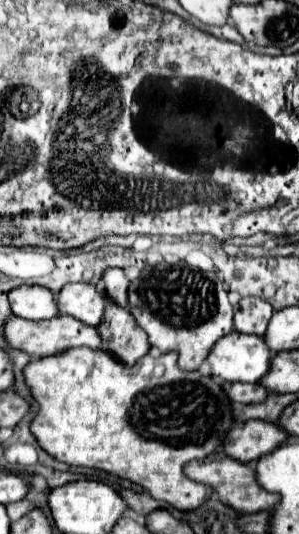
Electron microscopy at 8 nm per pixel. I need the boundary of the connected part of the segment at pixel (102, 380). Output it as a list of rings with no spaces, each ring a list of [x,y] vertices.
[[[75,347],[75,349],[69,349],[69,351],[63,351],[63,353],[57,353],[57,355],[51,355],[51,357],[43,357],[39,361],[31,361],[25,369],[23,369],[23,375],[25,375],[25,385],[29,387],[33,399],[39,403],[39,411],[35,415],[35,419],[31,421],[31,433],[35,435],[37,443],[41,445],[43,451],[47,451],[51,457],[55,457],[57,461],[61,463],[67,463],[67,465],[77,465],[77,467],[89,467],[89,469],[99,469],[99,471],[105,471],[105,473],[111,473],[111,475],[117,475],[121,479],[127,479],[135,485],[141,485],[145,491],[149,491],[149,495],[153,499],[159,499],[159,501],[165,501],[169,505],[173,505],[175,509],[179,511],[187,511],[187,509],[195,509],[199,507],[211,493],[211,487],[207,485],[201,485],[201,483],[195,483],[191,481],[189,477],[183,475],[183,465],[193,461],[193,459],[203,459],[207,457],[209,453],[213,451],[219,451],[221,449],[221,441],[223,441],[223,431],[229,429],[229,425],[233,423],[231,415],[229,415],[229,409],[233,407],[229,401],[227,401],[227,395],[223,393],[223,387],[221,383],[217,383],[213,377],[205,377],[201,375],[199,371],[183,371],[177,367],[177,353],[165,353],[165,355],[159,355],[159,357],[151,357],[151,355],[145,355],[141,357],[133,367],[129,365],[121,365],[119,361],[115,361],[115,357],[111,357],[109,353],[101,351],[101,349],[87,349],[87,347]]]

